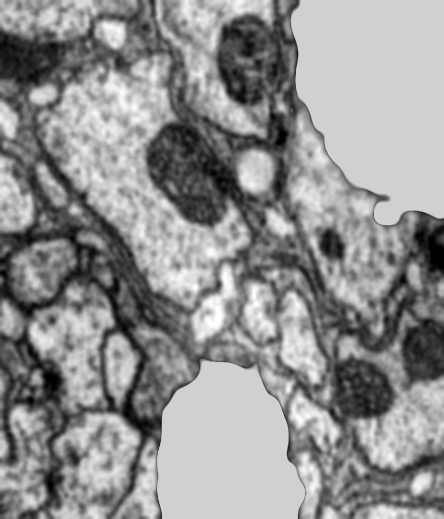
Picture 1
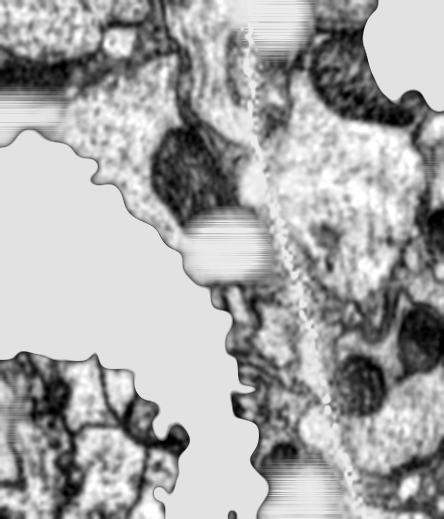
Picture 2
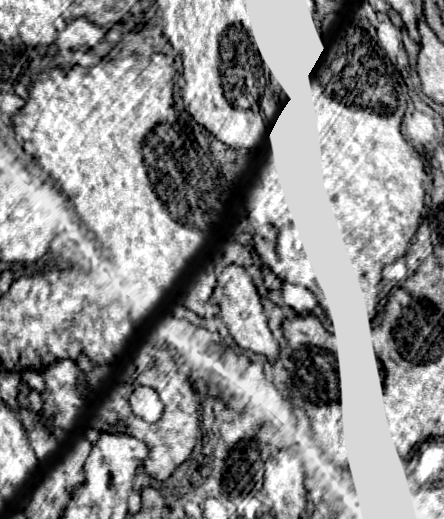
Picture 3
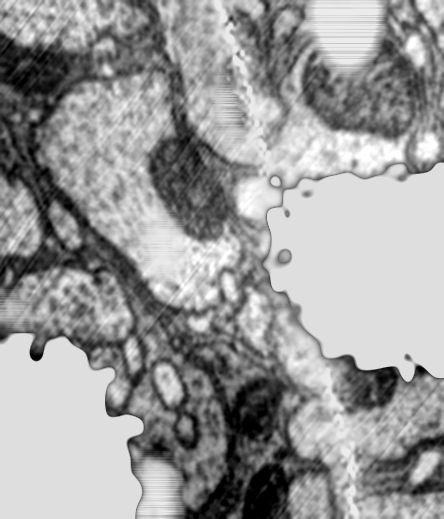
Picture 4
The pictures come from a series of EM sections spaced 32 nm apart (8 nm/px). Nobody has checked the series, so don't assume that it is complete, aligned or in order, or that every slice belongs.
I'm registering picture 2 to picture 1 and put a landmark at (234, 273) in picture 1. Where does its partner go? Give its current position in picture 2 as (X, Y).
(243, 298)

